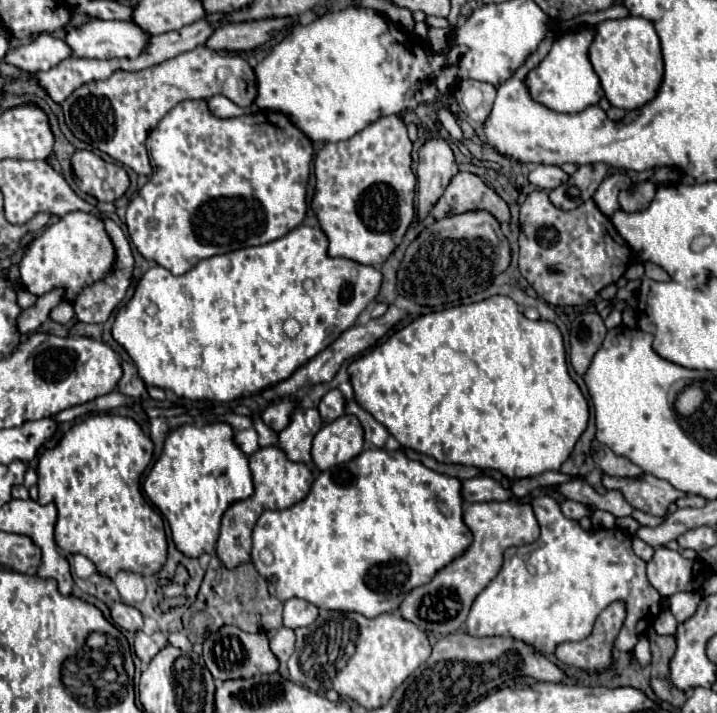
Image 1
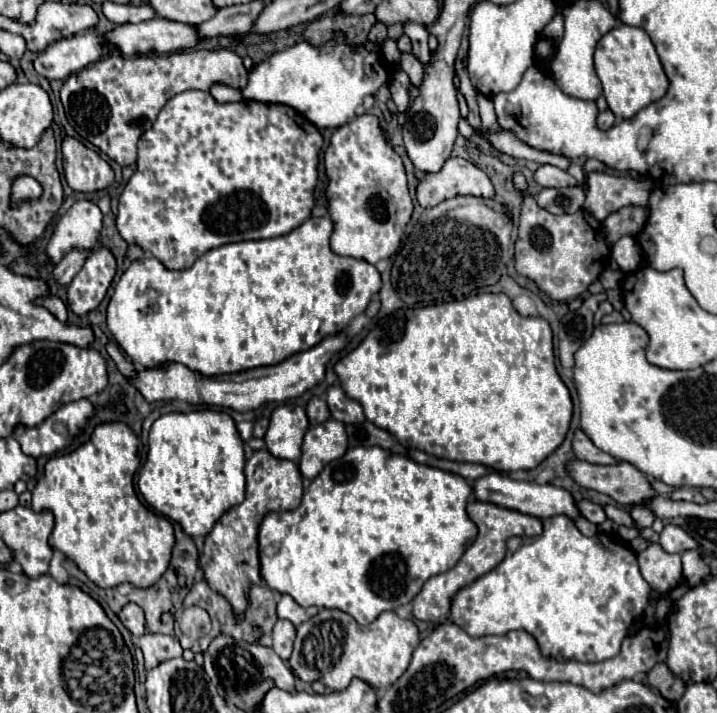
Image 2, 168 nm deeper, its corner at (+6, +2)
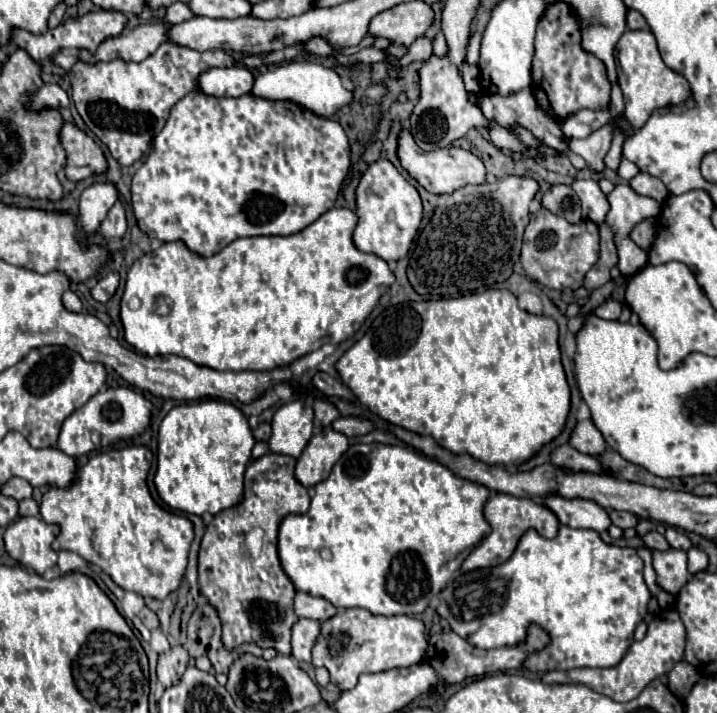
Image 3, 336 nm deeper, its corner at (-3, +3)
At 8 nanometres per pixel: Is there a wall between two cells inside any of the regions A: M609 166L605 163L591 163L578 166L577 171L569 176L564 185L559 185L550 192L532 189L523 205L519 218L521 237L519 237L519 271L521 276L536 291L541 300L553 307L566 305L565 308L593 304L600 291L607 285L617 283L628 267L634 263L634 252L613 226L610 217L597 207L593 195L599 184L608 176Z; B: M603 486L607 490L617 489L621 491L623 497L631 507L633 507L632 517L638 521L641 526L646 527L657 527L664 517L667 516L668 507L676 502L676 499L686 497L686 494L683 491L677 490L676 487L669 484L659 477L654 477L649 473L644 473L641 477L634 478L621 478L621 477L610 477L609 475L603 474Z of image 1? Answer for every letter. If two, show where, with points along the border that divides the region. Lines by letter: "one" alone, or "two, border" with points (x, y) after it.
A: two, border (548, 192), (548, 198), (556, 206), (565, 209), (574, 208), (583, 200), (592, 198)
B: two, border (634, 510), (640, 509), (663, 518)

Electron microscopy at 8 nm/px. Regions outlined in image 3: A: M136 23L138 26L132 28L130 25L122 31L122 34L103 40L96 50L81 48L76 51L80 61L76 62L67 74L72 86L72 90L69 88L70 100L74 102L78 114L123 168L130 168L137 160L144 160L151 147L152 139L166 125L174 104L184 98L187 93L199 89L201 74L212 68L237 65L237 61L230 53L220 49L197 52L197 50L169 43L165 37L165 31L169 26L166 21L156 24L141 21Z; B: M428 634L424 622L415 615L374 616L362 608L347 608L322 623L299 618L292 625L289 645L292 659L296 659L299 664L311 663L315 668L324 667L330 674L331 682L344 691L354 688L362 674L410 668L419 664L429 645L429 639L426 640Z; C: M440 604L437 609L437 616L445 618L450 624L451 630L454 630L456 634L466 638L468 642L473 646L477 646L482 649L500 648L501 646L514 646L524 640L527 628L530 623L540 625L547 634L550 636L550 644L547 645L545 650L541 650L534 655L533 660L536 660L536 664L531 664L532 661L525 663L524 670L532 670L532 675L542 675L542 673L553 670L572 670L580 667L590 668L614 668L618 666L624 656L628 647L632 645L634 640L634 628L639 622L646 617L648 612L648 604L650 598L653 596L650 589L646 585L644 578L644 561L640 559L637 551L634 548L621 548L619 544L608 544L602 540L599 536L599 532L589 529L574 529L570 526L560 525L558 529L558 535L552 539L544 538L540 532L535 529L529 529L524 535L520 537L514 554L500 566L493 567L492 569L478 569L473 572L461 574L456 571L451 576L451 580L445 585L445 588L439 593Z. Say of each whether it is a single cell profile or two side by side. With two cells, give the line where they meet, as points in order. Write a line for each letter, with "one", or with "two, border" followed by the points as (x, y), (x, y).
A: two, border (166, 41), (140, 61), (118, 58), (91, 64), (80, 61)
B: two, border (321, 623), (310, 650), (311, 662)
C: one

